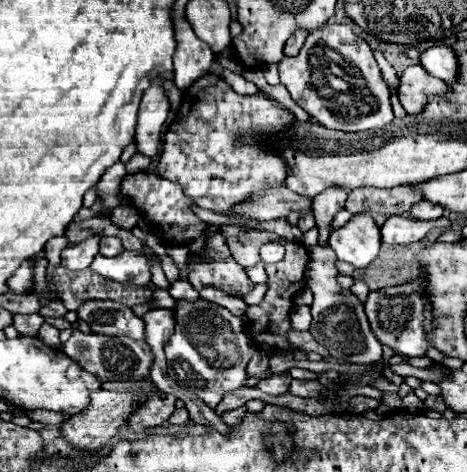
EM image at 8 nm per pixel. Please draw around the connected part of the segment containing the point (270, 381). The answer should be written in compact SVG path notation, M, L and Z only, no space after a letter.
M283 374L283 376L271 376L271 378L265 378L257 384L259 390L263 390L265 394L285 394L289 390L289 384L291 384L291 376L289 374Z

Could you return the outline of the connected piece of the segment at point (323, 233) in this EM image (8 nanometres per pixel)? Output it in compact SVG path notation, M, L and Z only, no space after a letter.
M329 188L327 192L321 192L313 198L313 218L315 226L319 230L319 246L327 248L327 238L331 234L331 222L335 214L345 206L347 190L343 188Z

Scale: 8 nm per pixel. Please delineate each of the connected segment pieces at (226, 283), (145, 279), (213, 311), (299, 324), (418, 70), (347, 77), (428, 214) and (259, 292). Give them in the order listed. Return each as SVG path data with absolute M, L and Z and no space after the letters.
M201 250L199 254L191 252L187 256L187 278L197 290L205 284L215 284L225 292L229 292L229 288L247 292L253 286L243 268L233 258L213 260L205 250Z
M125 250L123 254L115 256L115 258L105 258L105 256L97 254L91 264L91 270L105 278L117 280L117 282L147 286L151 280L149 266L151 266L151 260L147 256L143 256L141 252Z
M201 298L193 304L183 300L175 302L177 304L175 308L171 308L171 312L177 326L169 342L165 344L167 374L181 388L187 388L197 394L209 408L215 408L225 392L241 388L247 380L245 368L255 354L253 340L247 332L247 326L241 322L239 328L239 318L219 304Z
M306 305L296 306L290 314L290 323L297 331L307 331L310 328L312 316L310 307Z
M411 66L403 72L401 76L401 84L399 84L399 98L423 98L427 100L427 94L431 94L431 90L445 90L445 84L427 74L421 66Z
M325 24L311 32L297 56L279 62L281 84L317 124L341 132L381 128L393 120L389 88L373 58L371 46L353 24Z
M421 200L417 204L413 204L411 214L419 220L437 220L443 214L443 208L439 204L431 204L429 200Z
M256 284L250 292L243 296L243 299L249 305L258 304L263 300L266 291L266 284Z

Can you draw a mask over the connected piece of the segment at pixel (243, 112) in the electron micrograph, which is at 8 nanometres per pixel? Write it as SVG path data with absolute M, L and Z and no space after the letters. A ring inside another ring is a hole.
M207 74L185 90L179 116L163 136L157 172L165 180L181 184L183 194L197 206L227 214L231 204L251 198L257 190L285 186L283 160L259 146L257 136L281 130L291 120L295 120L293 114L271 98L239 96L223 78ZM233 134L239 134L237 142L231 140Z

